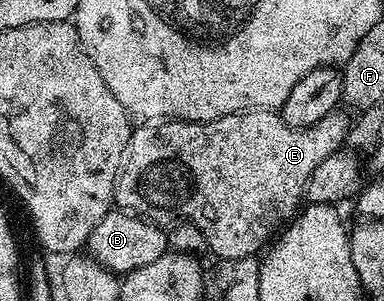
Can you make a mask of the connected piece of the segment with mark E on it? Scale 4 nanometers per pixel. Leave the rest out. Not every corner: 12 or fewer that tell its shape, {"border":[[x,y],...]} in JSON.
{"border":[[271,108],[133,127],[115,207],[145,196],[211,255],[263,253],[350,116]]}

